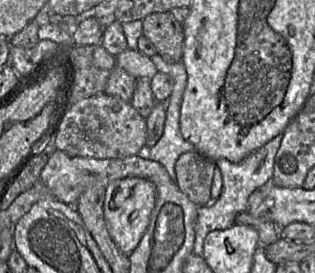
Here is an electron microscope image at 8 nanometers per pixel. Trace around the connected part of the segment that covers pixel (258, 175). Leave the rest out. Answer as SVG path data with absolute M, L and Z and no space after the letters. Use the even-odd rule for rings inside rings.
M283 133L272 138L258 150L252 152L239 162L231 162L227 159L218 159L216 166L221 170L223 177L222 193L217 200L212 200L206 206L199 206L195 225L195 242L193 252L202 257L204 239L208 233L215 230L228 229L235 225L236 216L247 212L249 196L259 187L272 181L274 158L280 147Z

